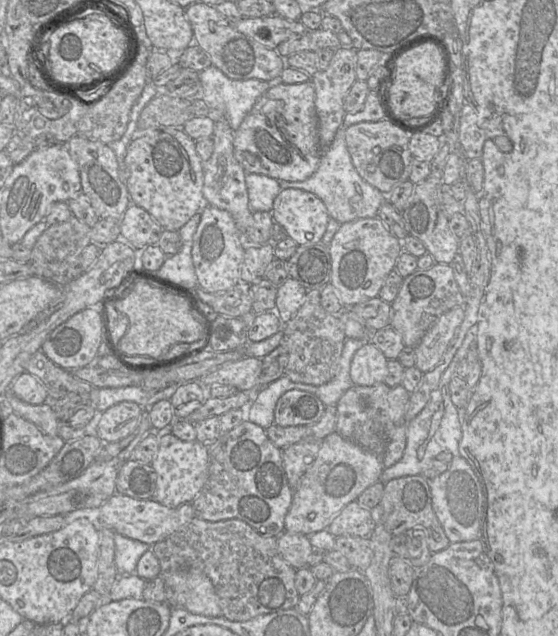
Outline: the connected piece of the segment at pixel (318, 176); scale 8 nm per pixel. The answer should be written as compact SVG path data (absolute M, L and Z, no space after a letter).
M344 128L339 129L330 146L325 151L322 150L319 166L308 179L296 182L277 181L281 189L301 189L315 194L325 204L329 217L340 224L360 218L377 217L380 206L387 200L387 195L361 178L353 166L344 138Z

